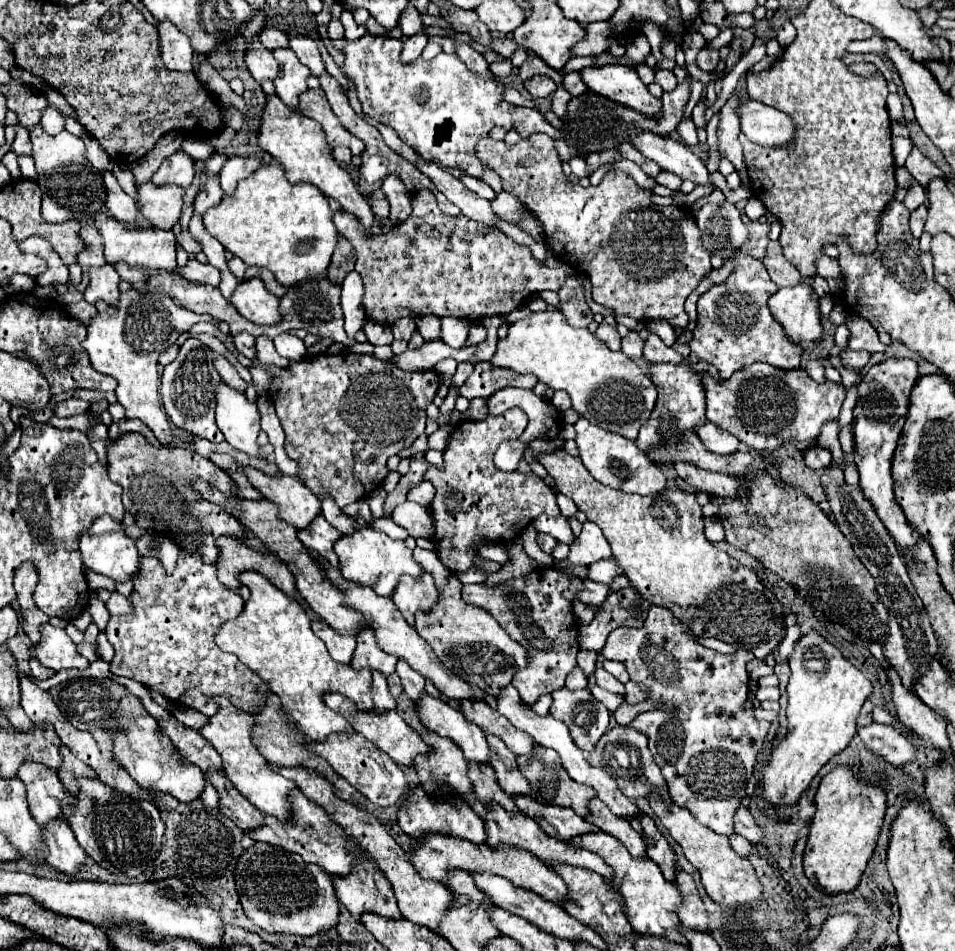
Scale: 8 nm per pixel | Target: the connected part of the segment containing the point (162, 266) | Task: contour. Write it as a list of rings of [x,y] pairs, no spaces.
[[[99,214],[95,218],[95,226],[103,236],[103,248],[105,248],[105,260],[111,266],[117,266],[119,262],[125,262],[131,268],[147,270],[149,274],[155,270],[163,272],[175,272],[175,236],[167,230],[153,230],[153,228],[133,228],[123,226],[115,218],[107,214]]]

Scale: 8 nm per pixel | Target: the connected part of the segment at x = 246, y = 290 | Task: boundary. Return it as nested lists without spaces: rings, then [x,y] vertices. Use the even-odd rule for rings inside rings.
[[[261,278],[239,282],[229,302],[237,308],[237,312],[243,318],[255,324],[275,324],[281,318],[279,298],[265,290],[265,284],[261,282]]]

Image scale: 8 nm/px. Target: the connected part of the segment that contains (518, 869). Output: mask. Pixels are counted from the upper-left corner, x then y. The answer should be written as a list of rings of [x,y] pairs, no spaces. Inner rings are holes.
[[[429,834],[425,840],[417,842],[415,852],[411,854],[411,862],[415,864],[417,872],[423,878],[441,882],[443,886],[447,886],[447,882],[449,882],[449,870],[459,868],[459,870],[465,870],[465,872],[467,870],[469,872],[489,872],[489,874],[503,876],[511,884],[521,886],[521,888],[531,890],[531,892],[537,892],[541,898],[551,900],[559,906],[567,900],[567,884],[563,882],[563,878],[559,878],[559,874],[555,874],[555,870],[551,870],[549,866],[539,862],[539,858],[527,854],[525,850],[509,850],[507,846],[503,846],[499,850],[493,850],[485,844],[477,846],[469,840],[443,836],[443,834]]]

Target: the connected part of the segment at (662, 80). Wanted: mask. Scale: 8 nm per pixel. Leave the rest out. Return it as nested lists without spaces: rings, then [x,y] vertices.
[[[661,68],[655,72],[655,82],[657,82],[665,92],[675,90],[675,86],[677,86],[675,74],[673,74],[671,70],[661,70]]]

